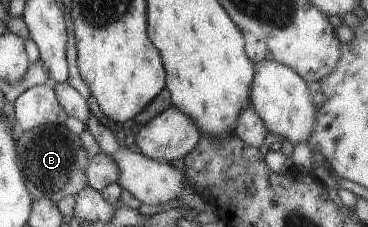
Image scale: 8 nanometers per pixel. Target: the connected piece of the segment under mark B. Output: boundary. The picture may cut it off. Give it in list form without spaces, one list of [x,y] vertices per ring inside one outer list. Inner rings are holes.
[[[43,124],[35,130],[20,132],[17,139],[17,156],[24,173],[25,186],[33,199],[48,198],[57,202],[65,196],[76,195],[87,186],[85,170],[91,157],[83,148],[79,135],[67,129],[65,124]]]

